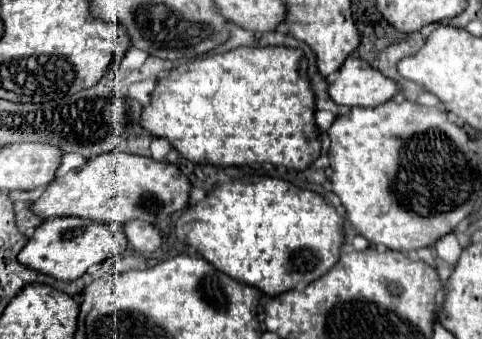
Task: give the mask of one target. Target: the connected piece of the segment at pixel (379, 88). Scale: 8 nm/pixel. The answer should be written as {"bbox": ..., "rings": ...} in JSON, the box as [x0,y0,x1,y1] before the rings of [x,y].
{"bbox":[328,56,396,106],"rings":[[[352,56],[346,58],[338,70],[338,78],[328,86],[328,94],[338,106],[378,106],[388,102],[396,92],[394,80]]]}

